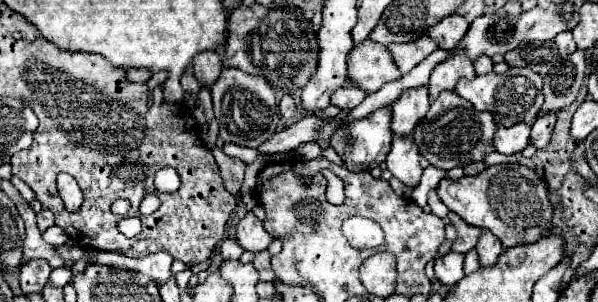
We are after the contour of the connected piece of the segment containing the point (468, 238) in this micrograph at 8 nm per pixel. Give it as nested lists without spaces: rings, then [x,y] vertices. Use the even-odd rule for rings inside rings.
[[[449,212],[449,220],[451,220],[451,224],[453,224],[455,230],[457,230],[457,238],[453,240],[451,250],[453,250],[453,252],[467,254],[471,248],[475,248],[477,238],[481,236],[481,230],[475,228],[475,226],[465,224],[465,222],[463,222],[457,214],[453,214],[453,212]]]

